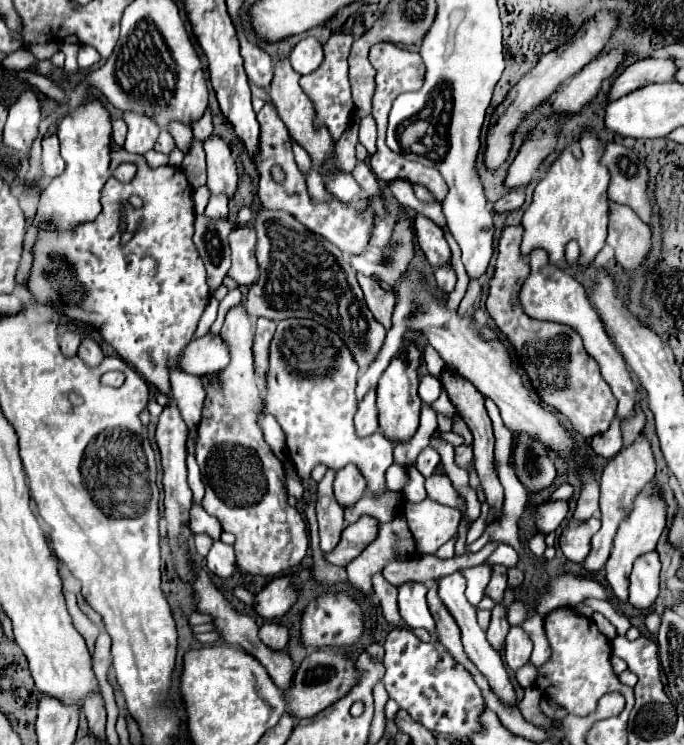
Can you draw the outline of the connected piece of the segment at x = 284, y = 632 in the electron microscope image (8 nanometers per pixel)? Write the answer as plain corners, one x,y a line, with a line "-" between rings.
265,622
261,626
261,640
265,640
265,644
269,644
269,648
283,650
289,642
289,628
279,622

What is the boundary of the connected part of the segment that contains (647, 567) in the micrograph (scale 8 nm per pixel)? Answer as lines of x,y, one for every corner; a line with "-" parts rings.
649,552
633,564
633,572
629,576
629,602
637,610
651,610
655,604
655,598
659,596
659,572
661,562
657,552

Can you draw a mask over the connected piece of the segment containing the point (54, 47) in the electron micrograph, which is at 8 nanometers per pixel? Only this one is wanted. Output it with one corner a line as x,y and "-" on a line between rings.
33,44
33,46
29,46
27,48
29,52
33,52
33,56
35,56
35,60
45,60
45,58
51,58
55,52
59,52
59,44

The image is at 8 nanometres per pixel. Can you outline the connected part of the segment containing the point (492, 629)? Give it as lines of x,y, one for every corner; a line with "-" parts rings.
495,606
493,610
493,616
491,616
491,626
487,630
487,640
489,644
497,650
497,652
503,652
505,648
505,636
509,632
509,622
505,620
505,606

